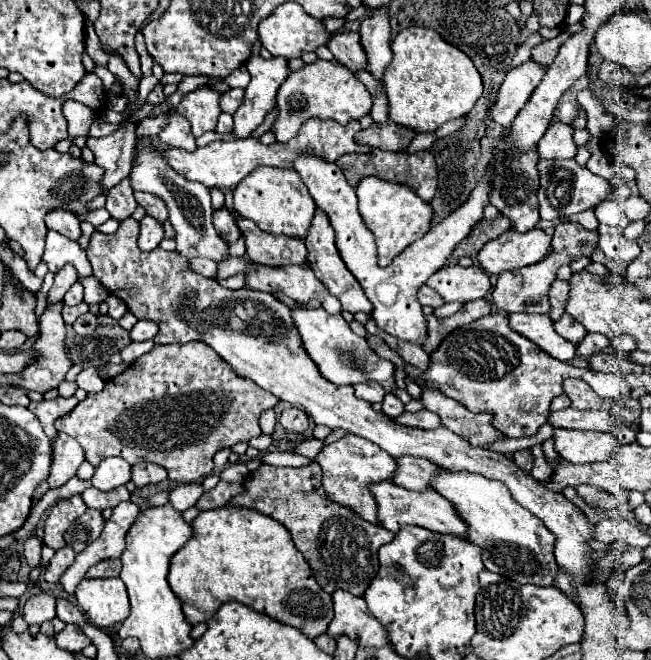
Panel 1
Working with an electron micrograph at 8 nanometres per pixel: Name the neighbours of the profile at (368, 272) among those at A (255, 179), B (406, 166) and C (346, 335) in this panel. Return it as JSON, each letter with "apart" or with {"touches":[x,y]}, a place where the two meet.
{"A":{"touches":[305,186]},"B":{"touches":[344,176]},"C":"apart"}

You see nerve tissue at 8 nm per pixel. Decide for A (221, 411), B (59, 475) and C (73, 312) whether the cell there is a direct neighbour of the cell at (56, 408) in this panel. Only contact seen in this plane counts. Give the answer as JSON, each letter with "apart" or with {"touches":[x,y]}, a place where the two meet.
{"A":{"touches":[63,416]},"B":{"touches":[54,441]},"C":"apart"}

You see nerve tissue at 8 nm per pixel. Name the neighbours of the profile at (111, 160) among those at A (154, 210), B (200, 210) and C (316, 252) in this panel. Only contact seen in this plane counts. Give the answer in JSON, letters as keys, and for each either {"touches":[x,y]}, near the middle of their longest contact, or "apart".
{"A":"apart","B":{"touches":[133,157]},"C":"apart"}

